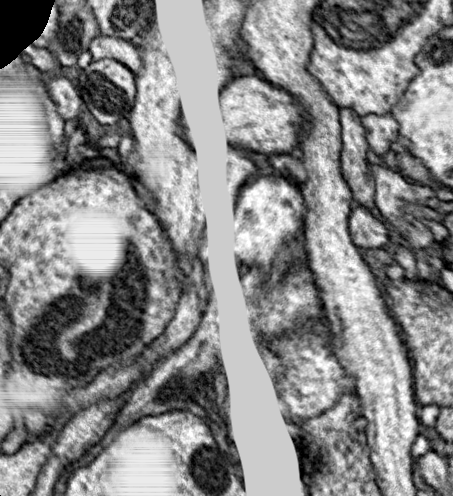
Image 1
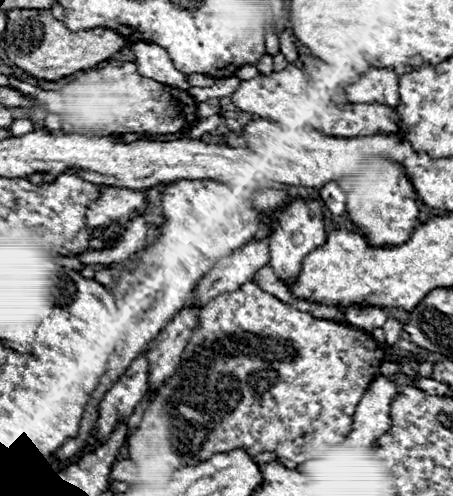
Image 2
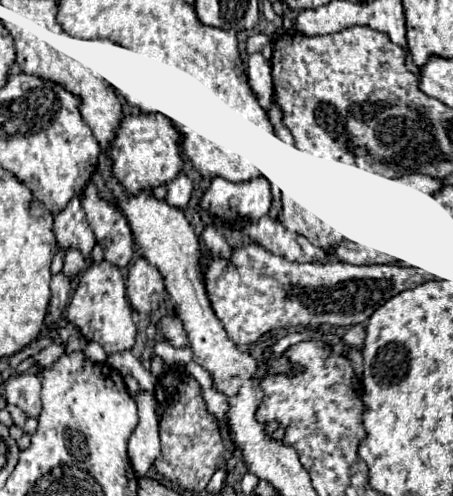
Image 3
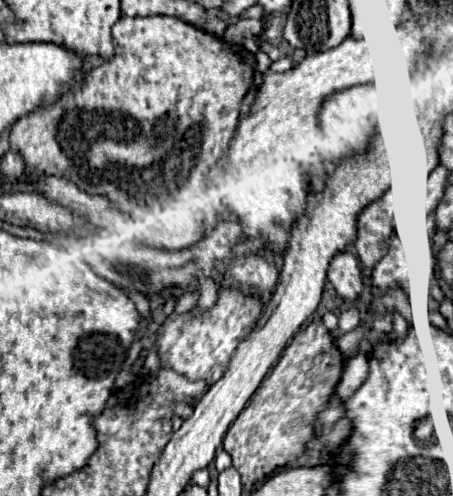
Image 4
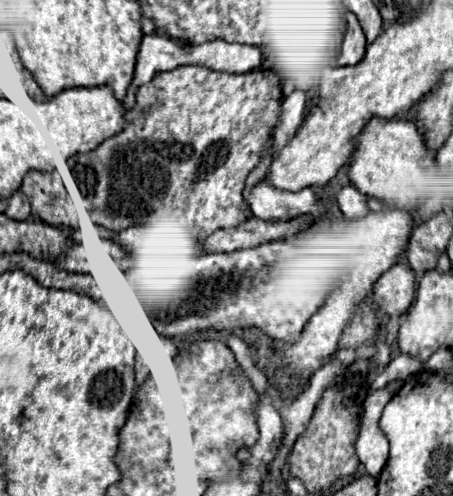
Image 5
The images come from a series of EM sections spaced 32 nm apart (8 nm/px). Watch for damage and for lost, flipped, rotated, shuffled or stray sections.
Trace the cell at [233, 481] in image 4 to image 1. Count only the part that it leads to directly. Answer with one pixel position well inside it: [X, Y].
[452, 427]

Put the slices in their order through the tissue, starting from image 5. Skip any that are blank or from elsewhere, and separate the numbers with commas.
5, 3, 2, 1, 4

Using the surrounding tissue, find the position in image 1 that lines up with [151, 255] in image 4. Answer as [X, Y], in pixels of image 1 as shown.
[172, 365]

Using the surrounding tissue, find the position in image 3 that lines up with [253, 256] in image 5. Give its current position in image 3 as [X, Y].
[270, 263]

